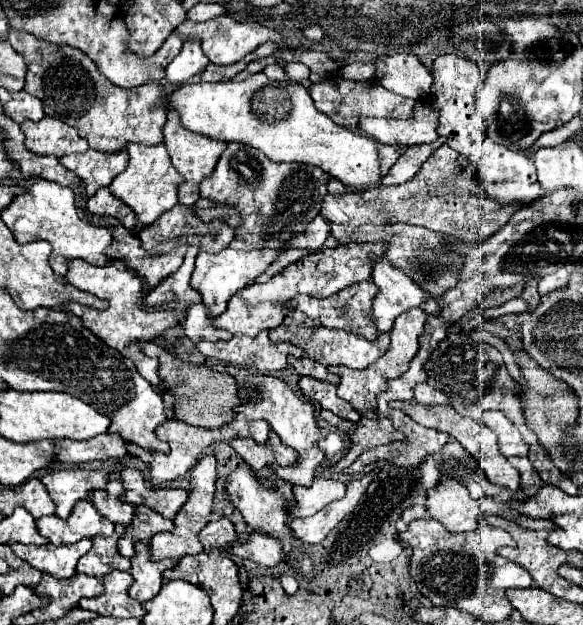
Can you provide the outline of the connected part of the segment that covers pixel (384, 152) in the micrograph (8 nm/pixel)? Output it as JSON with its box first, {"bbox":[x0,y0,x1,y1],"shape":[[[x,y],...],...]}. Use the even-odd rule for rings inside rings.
{"bbox":[378,142,406,176],"shape":[[[378,142],[378,156],[380,156],[380,162],[382,162],[382,176],[388,174],[390,166],[394,166],[394,162],[402,156],[404,148],[406,146],[388,146],[388,144]]]}

